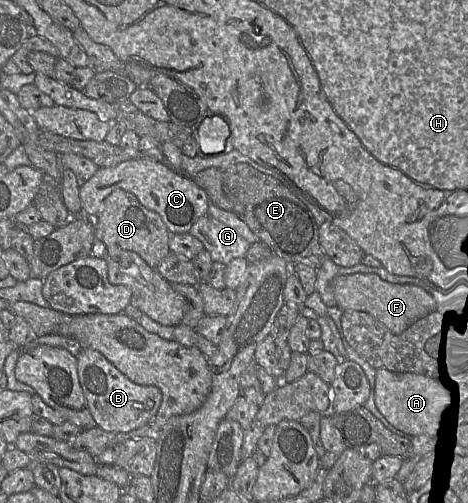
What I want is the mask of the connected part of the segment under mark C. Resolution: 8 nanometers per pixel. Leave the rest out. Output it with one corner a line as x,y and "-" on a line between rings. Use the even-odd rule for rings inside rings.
132,157
115,166
98,168
80,187
82,215
94,219
100,212
104,199
116,189
132,193
144,207
158,213
170,234
188,233
200,217
208,214
208,195
191,177
170,167
167,160

